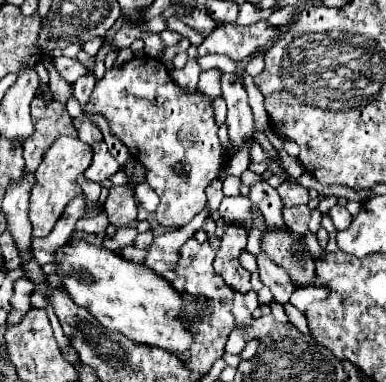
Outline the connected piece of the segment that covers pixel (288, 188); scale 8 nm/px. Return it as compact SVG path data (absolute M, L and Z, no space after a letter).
M283 182L277 188L281 200L285 206L297 206L297 204L307 204L309 196L307 196L307 188L299 186L297 182Z

